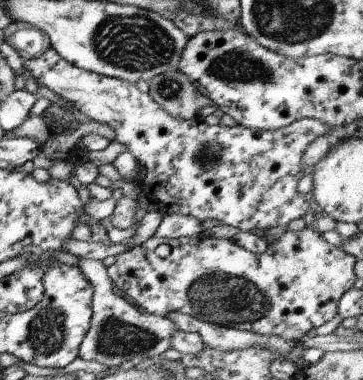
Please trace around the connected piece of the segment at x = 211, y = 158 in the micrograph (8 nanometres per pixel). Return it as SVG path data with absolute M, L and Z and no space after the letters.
M47 48L38 58L23 62L36 80L56 96L68 103L92 121L106 124L115 134L115 141L130 153L140 166L138 185L151 207L162 214L188 215L203 223L207 219L218 221L219 225L235 227L240 232L254 233L256 229L264 234L282 231L290 221L305 215L310 203L296 191L298 180L303 177L304 153L318 137L328 133L328 125L313 118L303 118L286 127L273 131L257 131L234 125L206 125L201 118L177 119L168 115L147 93L139 91L135 84L108 78L84 71L61 59L51 48Z

